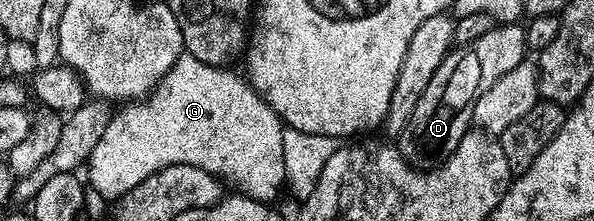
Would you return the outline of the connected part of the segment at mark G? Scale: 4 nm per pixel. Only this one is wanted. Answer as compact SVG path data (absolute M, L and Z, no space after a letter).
M182 53L181 58L175 63L167 73L163 76L163 80L159 80L157 82L157 86L153 91L151 91L148 96L134 101L127 110L121 110L112 115L109 119L109 123L107 124L107 128L103 132L103 136L99 136L99 144L95 144L95 148L91 152L91 156L89 157L88 163L87 163L87 169L89 169L89 182L88 185L91 187L93 185L93 190L95 193L98 194L101 198L113 198L112 200L119 200L121 199L127 192L131 192L131 188L135 188L135 184L143 184L143 180L147 180L147 176L151 176L155 172L159 172L163 168L167 168L168 166L175 166L177 164L189 164L191 166L194 166L195 168L203 168L203 172L211 172L214 176L214 179L220 180L222 178L225 182L230 182L231 185L233 185L233 188L236 188L240 193L244 194L247 198L254 198L257 202L264 202L266 204L272 203L274 200L273 197L276 196L277 193L280 192L280 190L283 190L283 187L285 186L285 165L283 164L283 123L281 121L281 117L274 112L270 106L268 106L264 100L262 100L261 97L257 94L257 91L253 89L252 86L249 85L248 81L244 77L241 78L237 74L232 74L232 69L229 68L218 68L215 66L208 66L207 64L203 64L201 60L195 60L191 57L190 54Z

